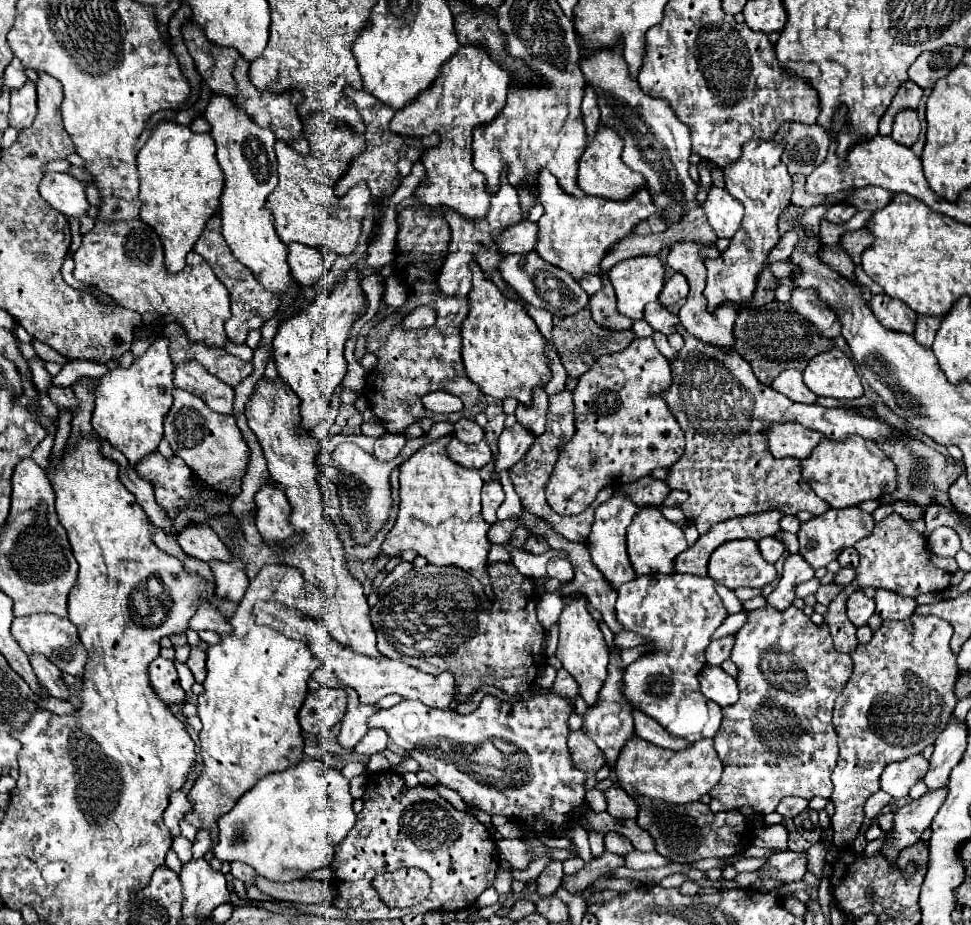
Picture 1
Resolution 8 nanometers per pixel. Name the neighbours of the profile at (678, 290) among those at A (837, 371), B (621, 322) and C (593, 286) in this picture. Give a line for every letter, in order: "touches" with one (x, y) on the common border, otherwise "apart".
A: apart
B: apart
C: apart

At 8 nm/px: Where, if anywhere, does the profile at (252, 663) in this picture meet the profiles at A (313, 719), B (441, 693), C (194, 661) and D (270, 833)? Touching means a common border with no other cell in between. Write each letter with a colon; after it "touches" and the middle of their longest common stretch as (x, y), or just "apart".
A: touches (298, 712)
B: touches (279, 631)
C: touches (205, 665)
D: touches (247, 791)

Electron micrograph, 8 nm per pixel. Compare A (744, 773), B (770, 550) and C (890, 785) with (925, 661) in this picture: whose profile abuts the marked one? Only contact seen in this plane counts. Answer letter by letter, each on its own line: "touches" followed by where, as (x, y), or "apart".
A: touches (834, 726)
B: apart
C: touches (894, 762)

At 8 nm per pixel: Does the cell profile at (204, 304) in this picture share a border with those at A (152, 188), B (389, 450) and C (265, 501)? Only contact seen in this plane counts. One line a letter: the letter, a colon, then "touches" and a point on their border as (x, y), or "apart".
A: touches (163, 249)
B: apart
C: apart

